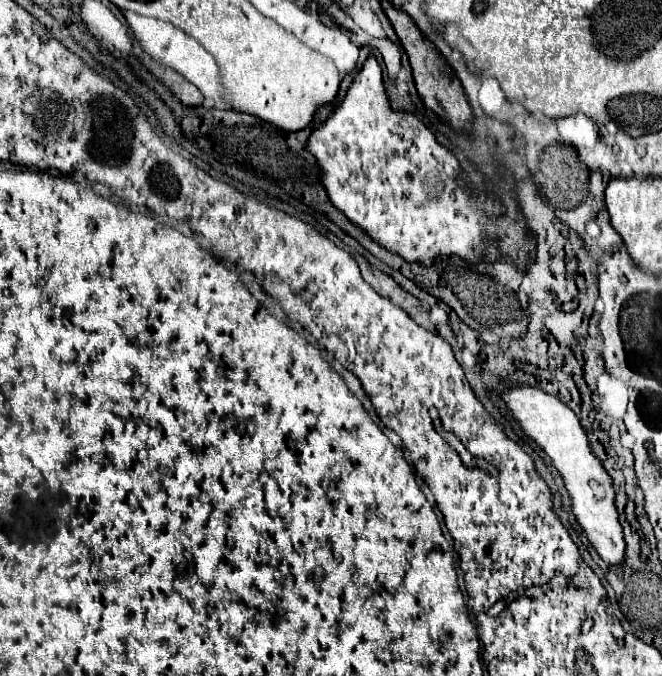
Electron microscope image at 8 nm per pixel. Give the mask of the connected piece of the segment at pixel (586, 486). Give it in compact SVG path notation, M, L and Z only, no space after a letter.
M502 383L500 399L506 403L510 415L516 419L522 433L530 437L552 459L552 465L564 479L564 487L570 495L572 515L576 517L578 525L586 533L588 541L594 545L594 549L604 561L618 565L624 557L626 543L624 543L622 527L618 523L618 513L614 507L612 481L608 473L604 471L602 463L592 455L588 437L584 429L580 427L580 421L574 415L574 411L568 409L554 395L542 391L540 387L532 387L532 385Z

